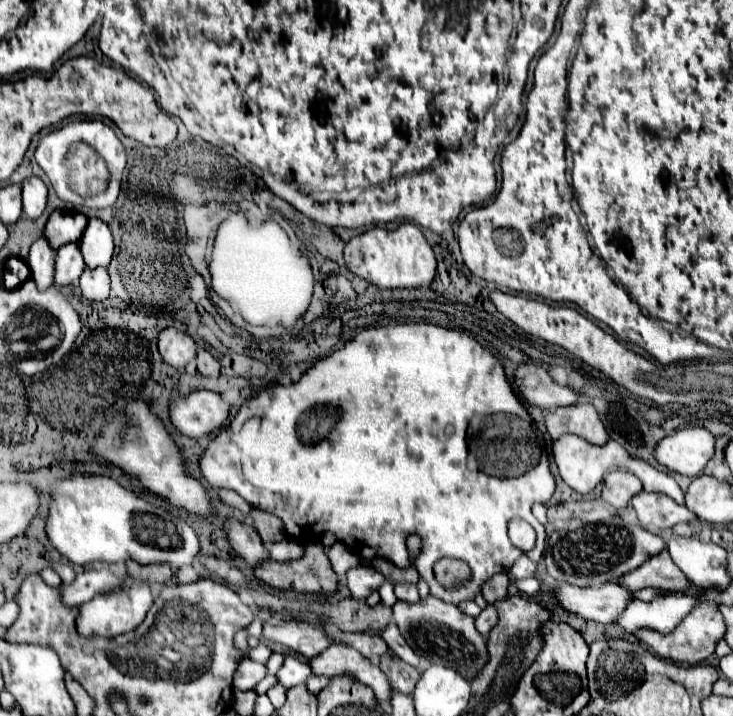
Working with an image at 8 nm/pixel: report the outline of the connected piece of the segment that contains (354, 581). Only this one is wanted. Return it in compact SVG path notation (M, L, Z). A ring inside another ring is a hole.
M358 565L346 573L346 581L348 581L348 589L352 591L352 597L366 599L372 591L378 591L386 579L374 567Z

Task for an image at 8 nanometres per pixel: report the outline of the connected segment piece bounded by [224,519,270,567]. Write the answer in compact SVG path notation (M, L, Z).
M226 519L224 525L228 527L228 535L232 541L234 551L250 565L250 567L258 567L258 563L268 561L268 551L260 541L260 535L254 531L252 525L248 523L240 523L236 519Z

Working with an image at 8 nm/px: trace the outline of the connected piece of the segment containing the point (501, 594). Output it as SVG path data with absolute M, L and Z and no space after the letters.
M496 573L482 585L482 595L488 603L494 603L498 599L504 599L508 595L508 575L506 573Z

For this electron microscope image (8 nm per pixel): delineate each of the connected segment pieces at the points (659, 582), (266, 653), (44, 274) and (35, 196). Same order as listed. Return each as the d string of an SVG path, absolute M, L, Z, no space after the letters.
M664 549L660 555L654 555L648 559L648 563L636 567L628 575L620 579L624 587L630 587L630 591L644 589L644 587L658 587L672 593L684 593L692 583L690 579L680 573L668 551Z
M260 643L260 645L254 647L254 649L250 649L250 659L252 659L252 661L258 661L258 663L266 663L266 661L270 659L270 655L272 655L272 649L266 647L264 643Z
M40 237L32 247L28 255L28 265L32 271L32 279L36 281L40 291L46 291L54 283L54 259L56 251L50 247L46 237Z
M28 177L22 183L22 205L24 205L24 215L30 219L36 219L42 215L46 209L46 199L48 199L48 187L40 177Z

